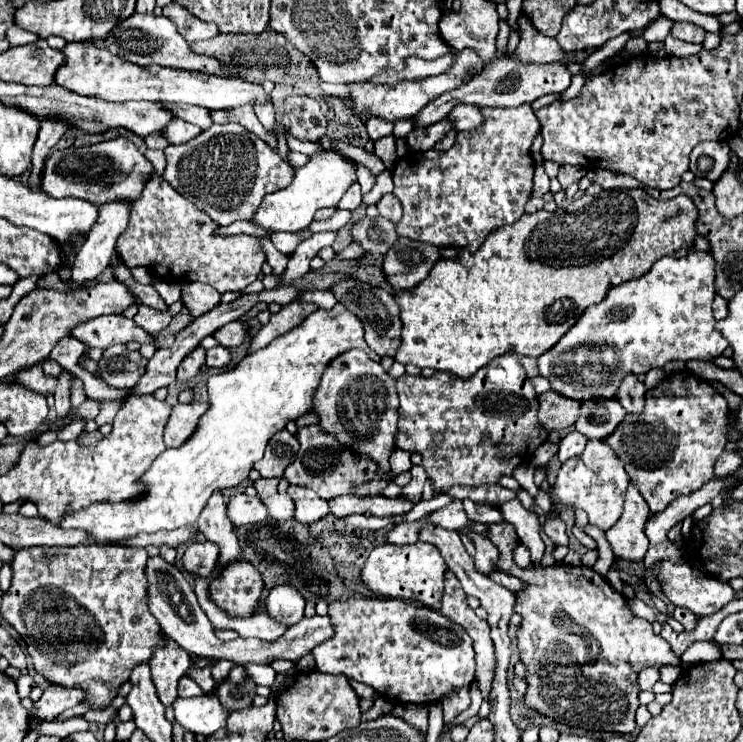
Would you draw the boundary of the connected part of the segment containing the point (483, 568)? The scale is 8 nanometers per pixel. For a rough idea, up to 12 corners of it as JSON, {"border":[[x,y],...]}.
{"border":[[462,532],[476,544],[478,572],[496,572],[498,550],[488,538],[470,532]]}

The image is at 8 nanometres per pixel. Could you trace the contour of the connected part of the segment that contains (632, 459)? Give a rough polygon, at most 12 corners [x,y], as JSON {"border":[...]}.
{"border":[[694,374],[648,390],[602,442],[650,512],[698,490],[726,398]]}

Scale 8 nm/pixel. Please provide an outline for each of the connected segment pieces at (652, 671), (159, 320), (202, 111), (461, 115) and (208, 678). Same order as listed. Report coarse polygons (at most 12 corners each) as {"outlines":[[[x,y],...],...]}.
{"outlines":[[[646,668],[638,674],[640,690],[652,690],[660,678],[658,668]],[[140,304],[134,316],[140,328],[156,334],[170,324],[174,308],[158,312]],[[174,104],[176,118],[206,130],[214,124],[208,108]],[[478,106],[452,108],[448,120],[456,132],[478,128],[482,114]],[[192,662],[190,676],[206,694],[214,692],[212,666],[200,668]]]}

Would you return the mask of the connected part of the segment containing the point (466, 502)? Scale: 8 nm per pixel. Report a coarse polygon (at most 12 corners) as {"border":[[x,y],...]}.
{"border":[[462,502],[468,518],[484,524],[504,522],[498,508]]}

